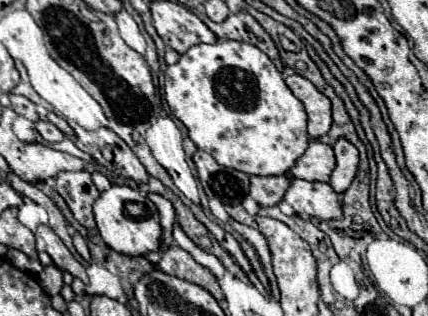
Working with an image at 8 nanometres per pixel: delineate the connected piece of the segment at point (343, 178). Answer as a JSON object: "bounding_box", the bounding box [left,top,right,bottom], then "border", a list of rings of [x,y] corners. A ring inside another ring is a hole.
{"bounding_box":[331,138,359,194],"border":[[[339,138],[337,144],[333,146],[335,150],[335,158],[337,158],[337,164],[335,164],[335,170],[331,172],[331,188],[337,192],[337,194],[343,194],[353,178],[355,178],[355,172],[357,172],[357,164],[359,164],[359,152],[355,150],[355,146],[351,142],[347,142],[345,138]]]}

